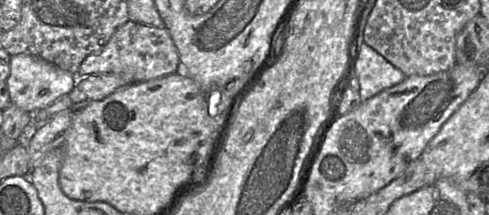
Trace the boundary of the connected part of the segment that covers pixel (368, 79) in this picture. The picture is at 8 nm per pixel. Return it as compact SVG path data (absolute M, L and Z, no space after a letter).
M366 43L360 44L355 74L362 102L406 79L406 75Z

